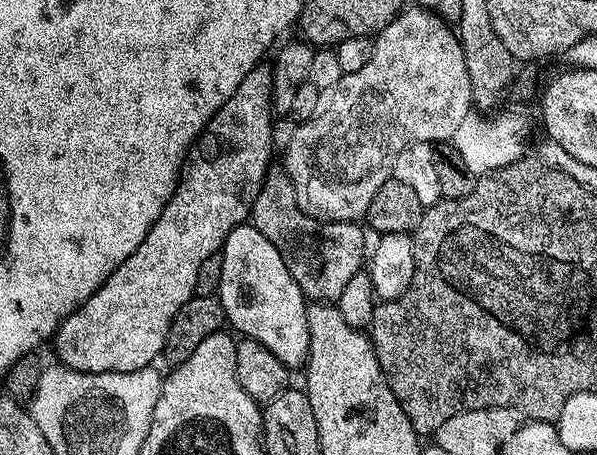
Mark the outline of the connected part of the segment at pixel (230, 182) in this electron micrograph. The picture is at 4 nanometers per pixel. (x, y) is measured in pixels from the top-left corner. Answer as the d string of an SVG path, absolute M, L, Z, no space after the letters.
M262 61L201 130L181 169L176 193L139 249L58 327L55 344L64 366L83 373L135 373L158 362L175 313L195 294L195 276L203 261L218 254L231 229L254 214L257 194L274 162L273 119L273 69Z

